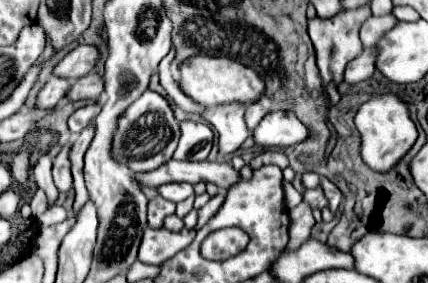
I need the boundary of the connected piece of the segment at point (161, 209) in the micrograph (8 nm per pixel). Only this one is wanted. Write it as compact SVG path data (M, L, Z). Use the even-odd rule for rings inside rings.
M156 196L154 200L148 202L148 224L152 228L162 228L164 218L168 214L174 214L174 208L176 208L176 204L172 204L172 202Z

